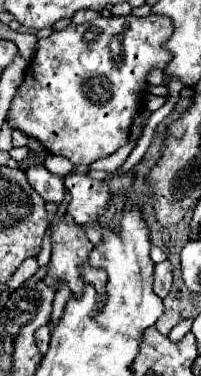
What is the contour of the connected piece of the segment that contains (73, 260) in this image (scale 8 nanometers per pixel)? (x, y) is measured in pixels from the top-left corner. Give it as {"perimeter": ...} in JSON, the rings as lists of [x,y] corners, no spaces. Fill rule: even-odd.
{"perimeter":[[[58,222],[52,230],[50,236],[52,242],[52,256],[50,256],[50,264],[48,264],[48,274],[44,278],[44,284],[54,286],[54,290],[58,290],[60,286],[68,286],[70,296],[80,298],[82,290],[86,284],[92,284],[98,292],[98,310],[104,306],[106,302],[106,274],[100,268],[94,268],[88,264],[88,254],[94,250],[94,244],[86,238],[84,228],[80,224],[68,224],[68,222]]]}

